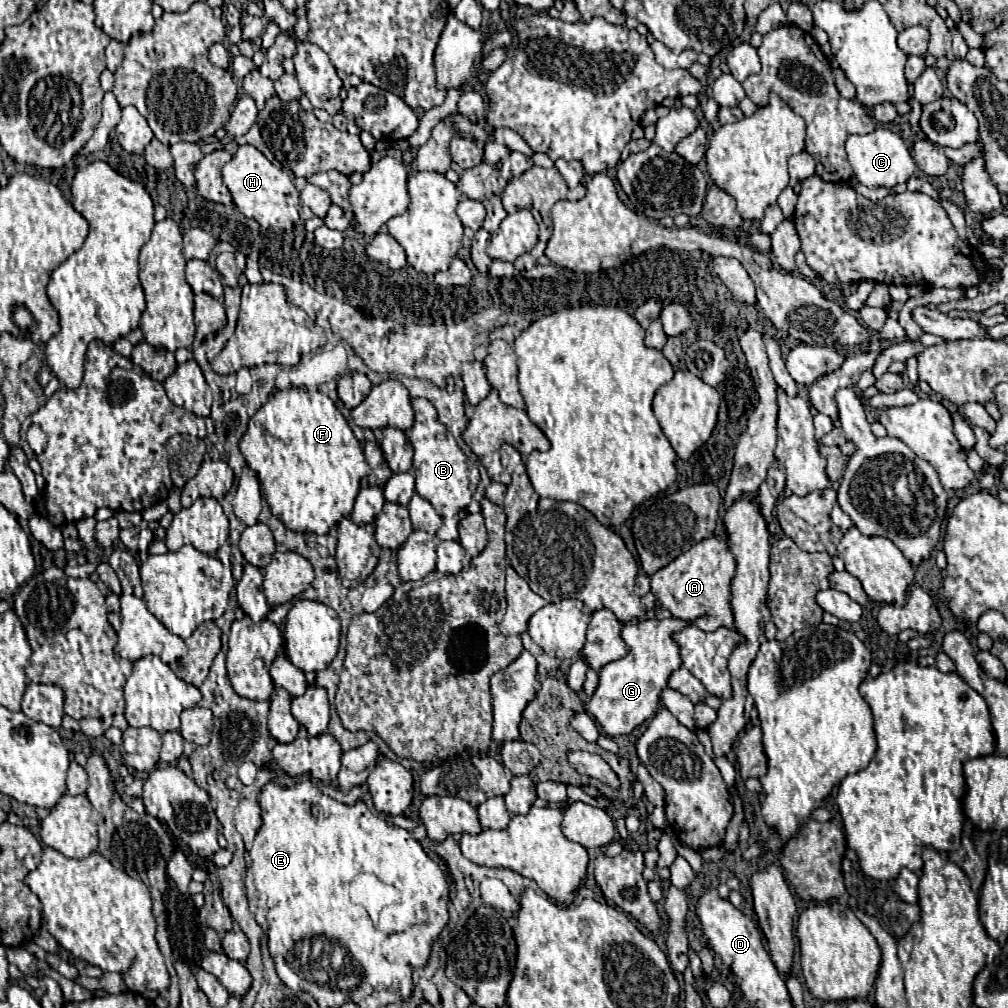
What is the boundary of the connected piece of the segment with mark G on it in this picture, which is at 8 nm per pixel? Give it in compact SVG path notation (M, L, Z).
M650 618L638 624L624 626L622 640L628 644L628 654L620 660L608 662L600 670L598 688L586 706L586 710L598 720L598 724L608 736L614 738L630 734L636 726L656 714L660 706L660 694L668 686L670 674L682 666L680 648L674 640L674 634L686 626L690 626L690 622L680 618Z

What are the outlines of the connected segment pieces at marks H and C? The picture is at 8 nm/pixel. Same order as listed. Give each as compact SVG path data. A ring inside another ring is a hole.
M244 144L236 150L232 160L222 168L224 184L228 186L236 208L246 216L254 218L264 230L272 232L290 232L299 221L298 190L292 178L278 166L274 166L260 150L250 144Z
M876 128L870 134L850 136L846 142L846 152L848 152L848 160L854 170L854 178L868 188L878 188L878 186L894 188L896 184L908 182L908 178L916 170L916 164L910 156L906 144L902 142L902 138L898 134L894 134L888 128Z

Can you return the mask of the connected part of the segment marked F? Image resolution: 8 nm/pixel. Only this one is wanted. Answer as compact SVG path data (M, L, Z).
M286 388L272 394L268 402L250 418L240 440L240 452L246 458L248 468L256 474L270 512L294 532L328 534L332 526L352 514L360 480L370 474L362 444L356 440L334 402L326 394L308 392L306 388Z

